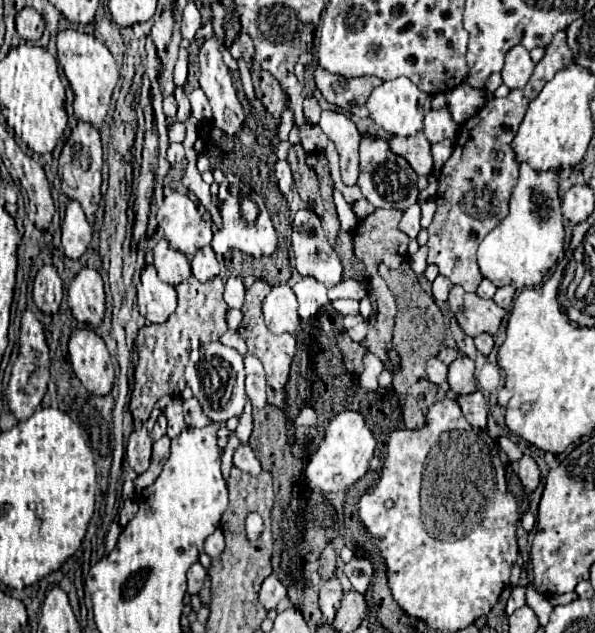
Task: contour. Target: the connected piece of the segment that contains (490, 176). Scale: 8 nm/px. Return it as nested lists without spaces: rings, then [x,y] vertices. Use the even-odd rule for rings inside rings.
[[[559,31],[545,49],[545,57],[535,65],[527,87],[515,89],[503,99],[493,97],[477,115],[459,127],[453,155],[445,161],[439,175],[439,185],[443,191],[437,193],[437,213],[427,229],[427,263],[437,265],[441,275],[445,275],[453,285],[461,285],[469,293],[473,293],[483,279],[475,257],[477,245],[509,213],[509,197],[519,173],[519,163],[511,143],[519,131],[521,119],[525,117],[529,103],[539,95],[541,87],[545,87],[545,83],[571,61],[573,53],[569,51],[565,31]]]

